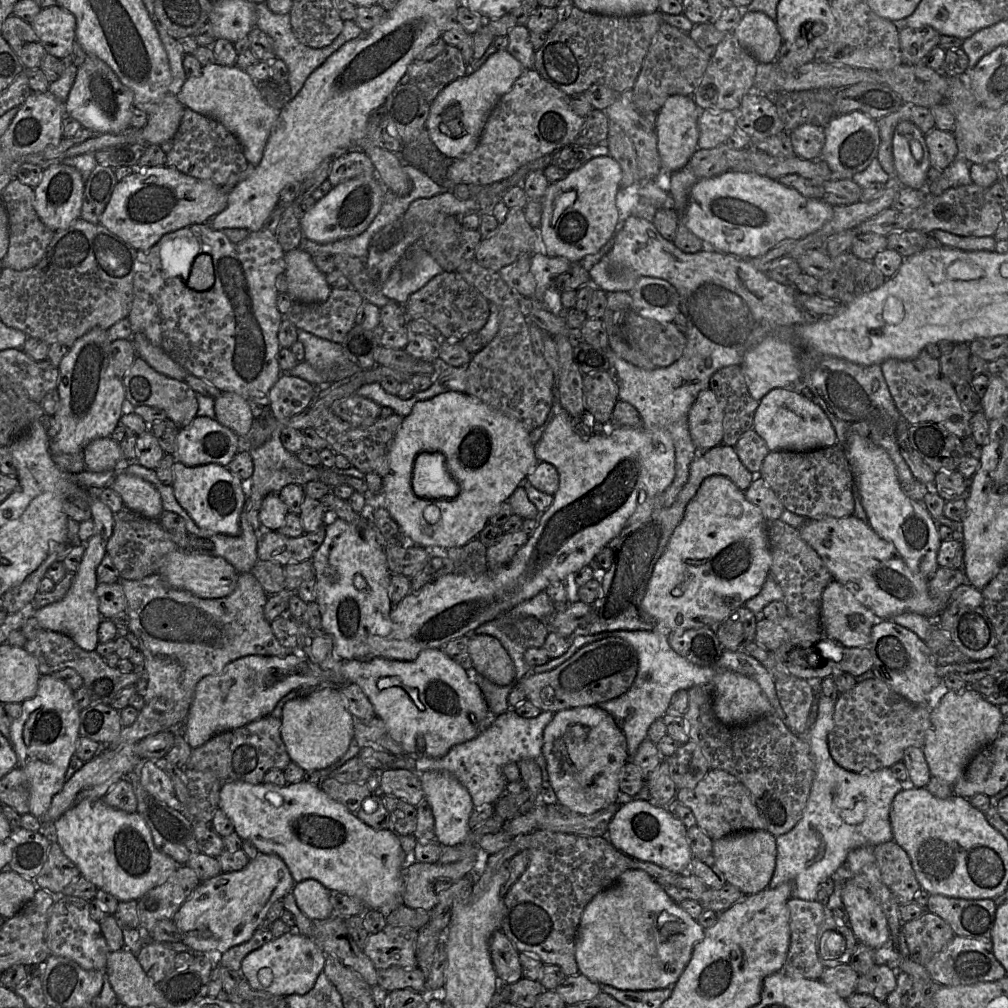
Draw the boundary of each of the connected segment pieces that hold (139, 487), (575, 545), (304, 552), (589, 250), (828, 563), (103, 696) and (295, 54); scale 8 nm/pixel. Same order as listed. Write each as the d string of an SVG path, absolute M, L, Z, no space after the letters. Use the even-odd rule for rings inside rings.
M120 473L110 488L120 495L126 509L147 519L158 520L164 511L160 493L138 476Z
M557 396L557 398L554 397L553 406L547 420L547 427L545 428L540 440L537 444L535 444L535 456L539 462L551 463L557 469L559 474L559 488L553 495L553 503L551 506L545 512L540 514L535 531L531 536L529 536L526 544L514 555L510 563L497 570L487 569L484 573L477 576L466 576L453 572L438 578L434 582L426 584L419 591L410 592L391 610L390 633L387 636L370 635L368 637L368 659L380 657L397 661L413 661L418 657L421 651L429 648L442 648L447 642L468 634L480 625L495 620L497 617L509 612L520 603L531 599L541 591L544 591L552 582L564 581L570 573L576 572L582 567L589 565L591 560L595 558L603 547L607 546L610 541L620 535L628 519L636 511L639 504L644 502L647 498L654 498L659 494L662 494L673 482L676 473L675 449L672 438L666 431L658 430L657 432L649 434L643 429L643 426L642 428L614 427L607 433L594 434L589 439L584 440L576 433L574 427L575 419L561 407L559 396Z
M325 525L314 533L287 537L278 531L264 533L257 543L259 560L270 561L282 567L311 560L325 538Z
M598 155L548 186L544 196L539 199L542 204L540 234L547 256L564 257L578 263L615 237L619 220L616 195L621 188L621 179L619 163L610 155Z
M854 515L808 520L799 531L801 538L820 556L832 578L848 588L878 619L888 620L905 612L937 619L953 601L971 607L982 606L982 593L975 587L960 585L948 596L932 596L928 579L911 571L893 543L879 537L868 523Z
M42 630L35 638L27 640L23 648L35 657L41 675L52 674L64 668L72 668L79 673L83 685L89 691L92 706L99 704L110 706L122 689L136 685L139 680L139 675L134 671L122 673L118 668L107 666L98 653L83 650L69 636L59 632Z
M266 2L257 3L256 8L256 27L265 32L273 39L273 49L276 59L281 59L288 67L289 77L288 84L291 91L288 95L289 99L293 99L302 89L305 81L310 74L322 65L329 56L337 51L346 42L359 37L364 31L355 23L354 20L347 20L343 23L343 29L336 39L328 46L323 48L311 48L300 43L294 36L290 24L290 15L273 13Z

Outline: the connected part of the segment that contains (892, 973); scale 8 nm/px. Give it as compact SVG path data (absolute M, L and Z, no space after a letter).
M885 963L876 964L867 974L859 977L856 993L867 994L885 1002L897 986L897 975L898 973Z

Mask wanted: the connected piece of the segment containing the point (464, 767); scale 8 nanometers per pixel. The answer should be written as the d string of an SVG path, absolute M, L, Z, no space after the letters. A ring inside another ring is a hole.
M509 708L506 712L497 716L480 735L472 740L455 745L444 757L417 757L415 773L440 771L454 776L467 789L473 805L480 807L494 804L506 791L506 785L509 783L503 774L503 768L506 764L518 763L523 759L532 759L540 767L542 775L539 804L557 804L557 796L551 786L546 760L542 753L543 732L553 717L553 712L542 711L535 718L523 718L514 709Z

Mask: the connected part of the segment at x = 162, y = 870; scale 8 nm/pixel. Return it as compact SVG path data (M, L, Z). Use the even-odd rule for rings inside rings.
M103 799L84 800L67 810L54 823L54 833L63 853L79 869L81 876L119 902L138 900L150 889L161 885L181 866L159 851L146 822L138 812L127 813L104 803Z

